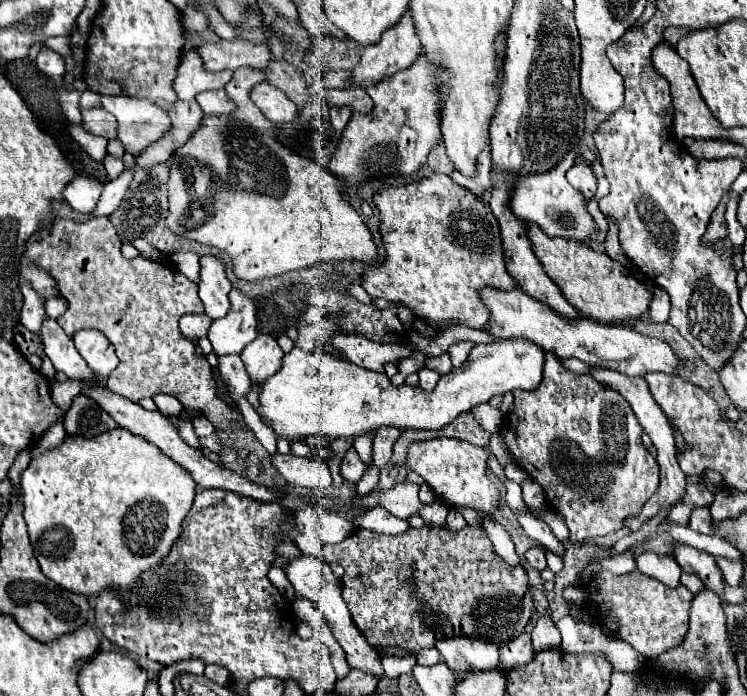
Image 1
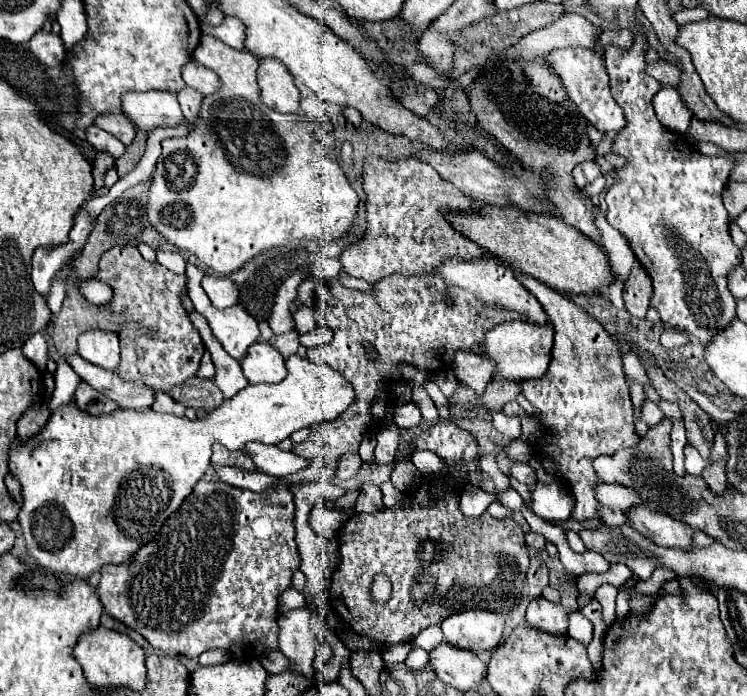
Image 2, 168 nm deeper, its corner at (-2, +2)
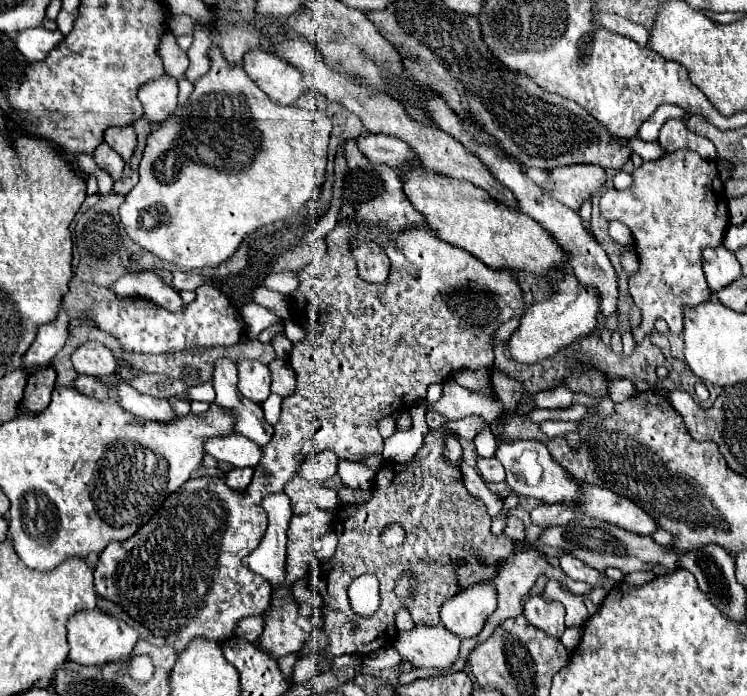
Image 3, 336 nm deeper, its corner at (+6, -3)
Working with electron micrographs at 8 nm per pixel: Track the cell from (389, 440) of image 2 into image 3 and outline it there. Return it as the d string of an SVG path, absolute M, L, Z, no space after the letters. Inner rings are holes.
M388 415L388 417L384 417L384 419L380 419L380 425L378 425L378 431L380 431L380 435L382 435L382 439L388 439L394 431L396 431L396 421Z

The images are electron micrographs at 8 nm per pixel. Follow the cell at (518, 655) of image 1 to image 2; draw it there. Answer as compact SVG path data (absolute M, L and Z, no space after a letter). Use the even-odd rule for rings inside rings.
M542 596L530 600L526 610L526 622L530 622L534 628L540 628L552 634L568 632L568 612L564 610L564 606L548 602Z

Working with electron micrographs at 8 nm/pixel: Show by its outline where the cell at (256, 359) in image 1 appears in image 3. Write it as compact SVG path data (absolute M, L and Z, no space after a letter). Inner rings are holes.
M252 359L238 361L238 391L246 399L262 403L270 395L270 383L272 377L268 365Z

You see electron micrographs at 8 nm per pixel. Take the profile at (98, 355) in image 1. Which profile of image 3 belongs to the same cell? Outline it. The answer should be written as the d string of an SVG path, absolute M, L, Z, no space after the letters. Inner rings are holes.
M86 341L84 345L76 347L72 353L72 363L80 375L90 375L104 381L114 377L118 365L112 351L98 341Z

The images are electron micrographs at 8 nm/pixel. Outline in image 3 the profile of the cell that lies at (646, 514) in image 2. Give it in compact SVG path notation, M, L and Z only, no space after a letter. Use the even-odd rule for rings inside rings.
M580 483L580 485L584 485L584 501L580 501L580 503L576 501L576 505L580 509L584 509L584 515L608 521L612 525L618 525L618 527L632 531L632 533L638 533L638 535L652 535L658 529L656 521L652 517L648 517L648 513L644 513L638 505L628 501L628 497L620 497L620 495L612 493L610 489L600 489L596 485L588 485L588 483Z

